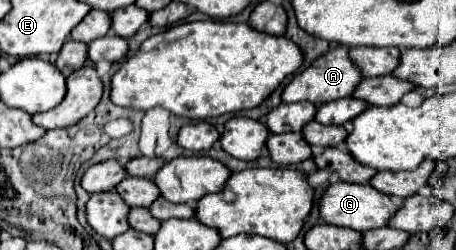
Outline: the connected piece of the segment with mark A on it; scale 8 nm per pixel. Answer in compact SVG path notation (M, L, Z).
M336 46L336 48L328 50L322 58L314 60L312 66L308 66L306 70L302 70L300 74L294 76L294 80L282 92L282 102L308 100L308 102L314 102L316 106L322 106L322 104L326 104L330 100L352 96L352 92L360 84L360 80L362 80L362 74L360 74L358 66L350 58L350 48Z

